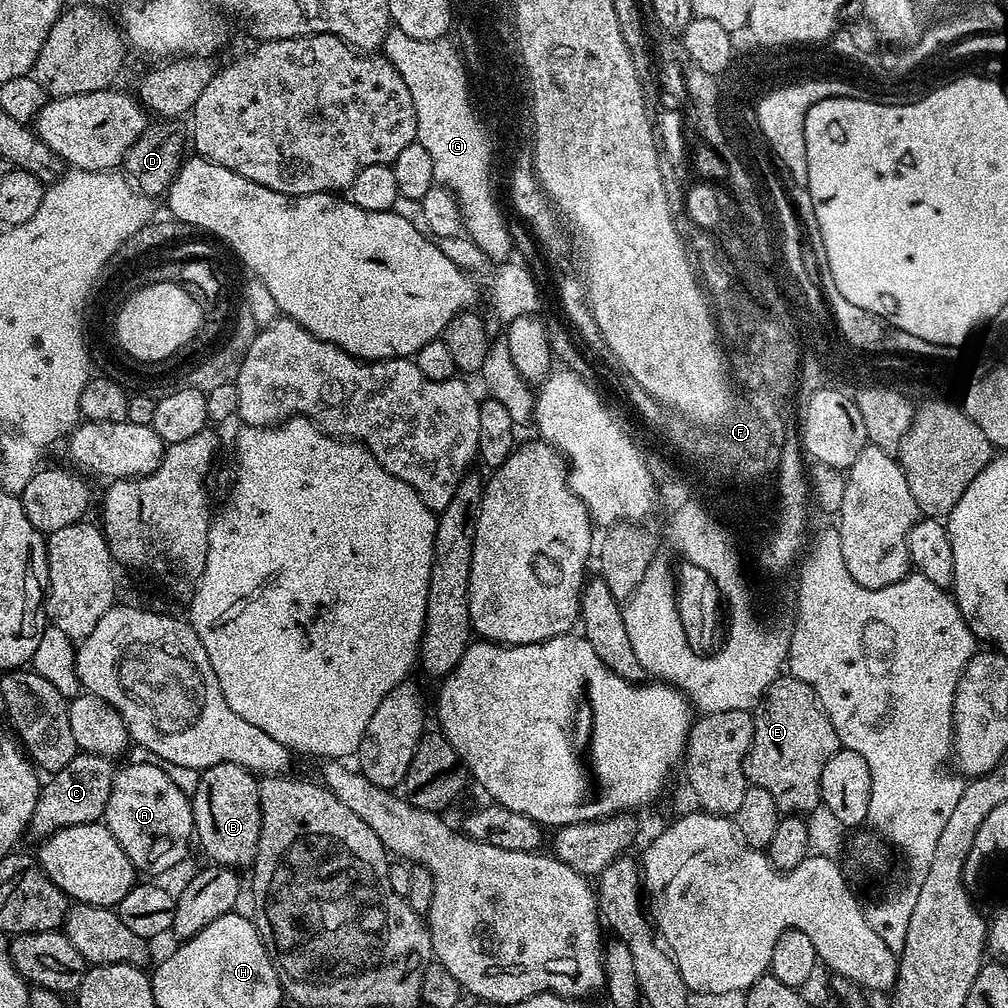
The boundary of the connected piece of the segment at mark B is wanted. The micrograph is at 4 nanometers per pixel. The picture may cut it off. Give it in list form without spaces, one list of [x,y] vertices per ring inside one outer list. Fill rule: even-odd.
[[[219,763],[205,769],[199,778],[199,784],[191,795],[193,828],[197,845],[216,863],[226,868],[251,867],[257,854],[258,838],[261,837],[260,785],[257,777],[238,766],[237,763]]]

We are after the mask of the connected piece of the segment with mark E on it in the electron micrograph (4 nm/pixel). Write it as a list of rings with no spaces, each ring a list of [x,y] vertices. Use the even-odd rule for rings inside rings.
[[[791,674],[781,675],[760,697],[760,703],[755,705],[754,734],[752,735],[752,749],[744,760],[744,777],[749,785],[754,788],[766,790],[770,798],[780,807],[784,814],[809,814],[817,807],[821,807],[820,779],[826,762],[841,747],[841,742],[836,737],[834,726],[827,714],[820,709],[819,702],[811,686],[802,682]]]

